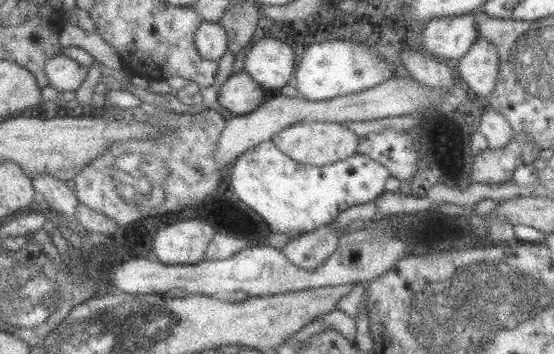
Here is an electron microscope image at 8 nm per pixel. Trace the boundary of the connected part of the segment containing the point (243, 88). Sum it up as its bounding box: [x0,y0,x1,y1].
[218,71,265,116]

